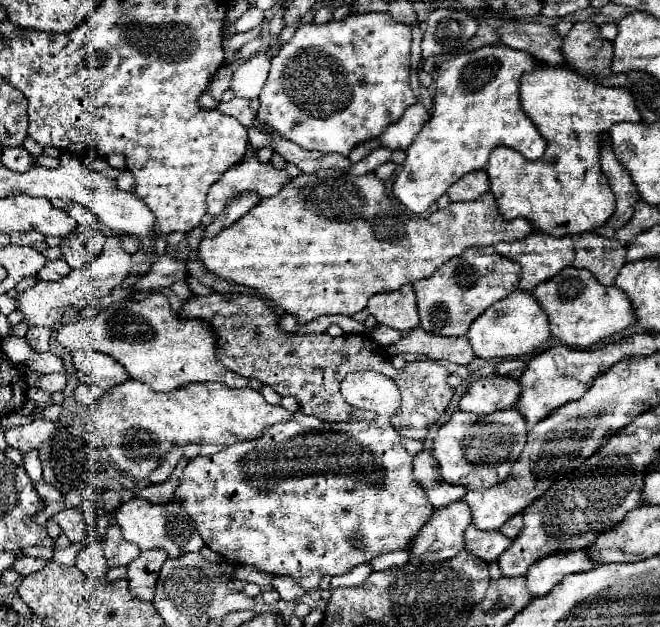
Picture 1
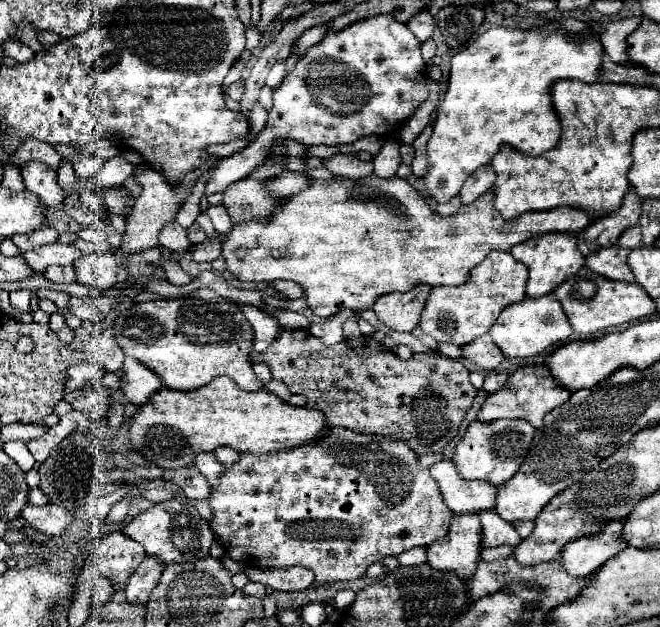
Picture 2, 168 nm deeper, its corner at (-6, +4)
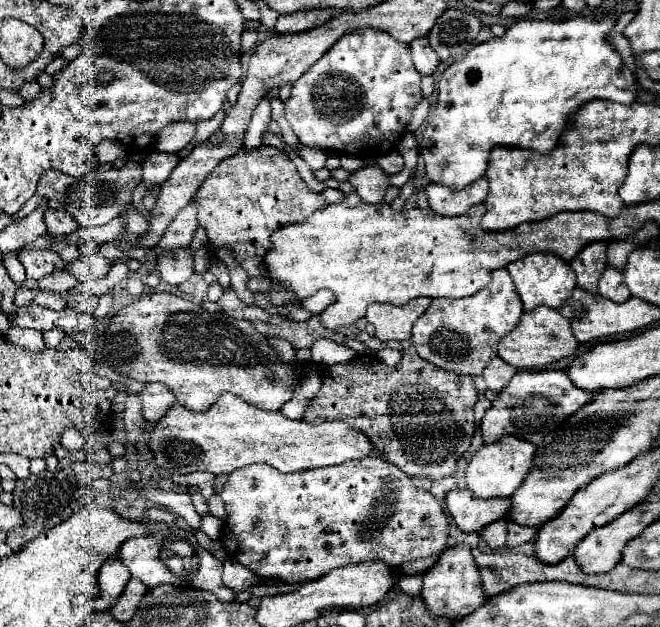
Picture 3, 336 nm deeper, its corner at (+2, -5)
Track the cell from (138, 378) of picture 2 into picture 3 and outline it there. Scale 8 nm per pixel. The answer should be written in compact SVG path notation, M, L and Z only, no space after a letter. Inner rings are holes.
M147 382L141 392L135 394L137 400L141 402L141 412L149 422L157 422L169 406L175 404L173 394L163 386L163 384L153 384Z

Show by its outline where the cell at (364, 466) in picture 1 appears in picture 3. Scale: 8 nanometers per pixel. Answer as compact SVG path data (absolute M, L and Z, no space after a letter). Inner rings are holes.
M365 456L343 462L341 466L305 470L305 474L281 474L271 466L245 466L227 476L221 498L227 508L221 536L227 558L249 568L259 578L273 578L287 584L317 580L337 566L377 560L387 566L399 566L415 558L437 556L445 550L449 536L449 516L441 502L431 492L415 488L403 470L381 456Z

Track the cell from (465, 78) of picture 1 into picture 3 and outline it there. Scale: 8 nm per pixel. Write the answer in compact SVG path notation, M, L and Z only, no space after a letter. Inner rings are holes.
M613 16L603 18L569 18L569 20L517 20L501 38L491 38L463 60L451 64L439 84L439 100L423 130L419 150L425 160L425 172L431 184L443 184L451 192L461 190L469 182L481 178L487 168L489 152L495 146L537 150L541 154L553 150L559 134L565 130L569 114L581 104L603 98L621 104L635 102L635 78L623 66L619 54L605 44L615 26Z

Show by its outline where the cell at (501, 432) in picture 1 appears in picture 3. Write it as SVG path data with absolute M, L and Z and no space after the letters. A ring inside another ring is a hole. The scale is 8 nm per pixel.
M503 434L497 442L483 444L475 450L465 470L465 486L479 498L507 498L521 486L531 468L531 458L535 454L535 444L517 438L513 434Z

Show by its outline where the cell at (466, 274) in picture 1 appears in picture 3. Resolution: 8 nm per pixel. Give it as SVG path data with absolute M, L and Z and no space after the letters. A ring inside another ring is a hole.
M505 268L493 270L489 286L469 298L433 298L429 310L413 324L411 342L421 358L439 368L461 374L481 374L485 364L497 356L497 340L515 328L521 314L523 306L509 272Z

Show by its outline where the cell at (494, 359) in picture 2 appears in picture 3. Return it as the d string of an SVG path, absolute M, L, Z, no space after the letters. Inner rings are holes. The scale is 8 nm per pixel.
M491 358L489 366L485 366L485 370L483 370L483 380L487 382L489 390L501 392L509 384L509 380L513 378L515 372L517 372L517 368L509 366L501 358Z

